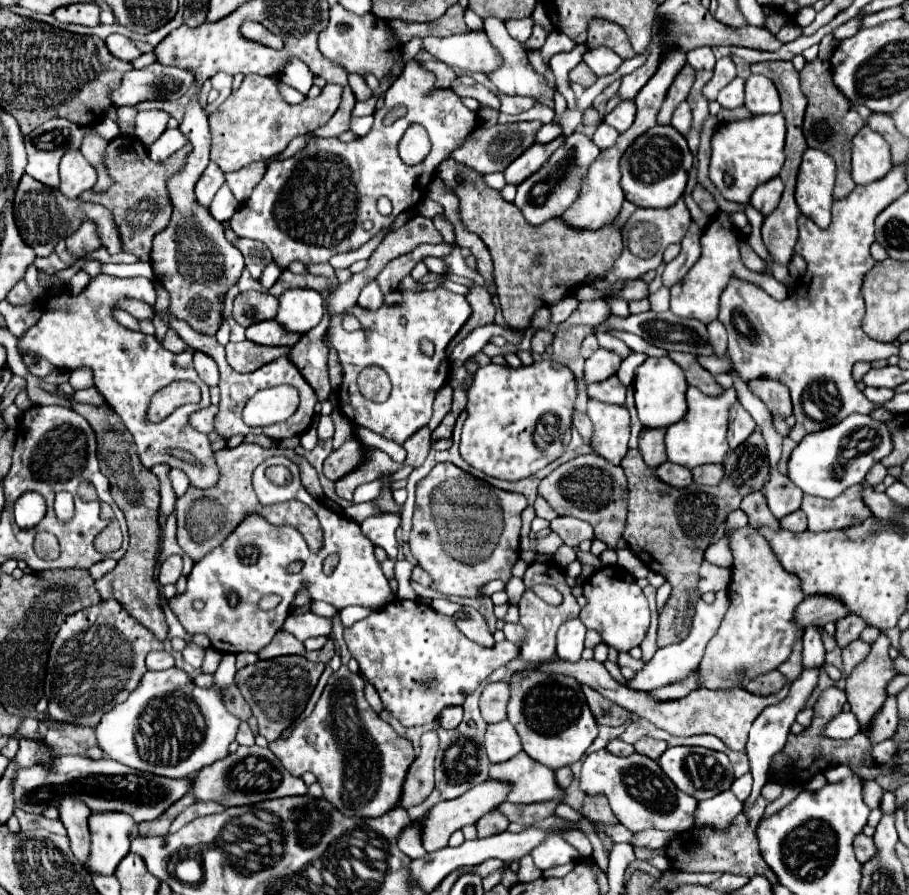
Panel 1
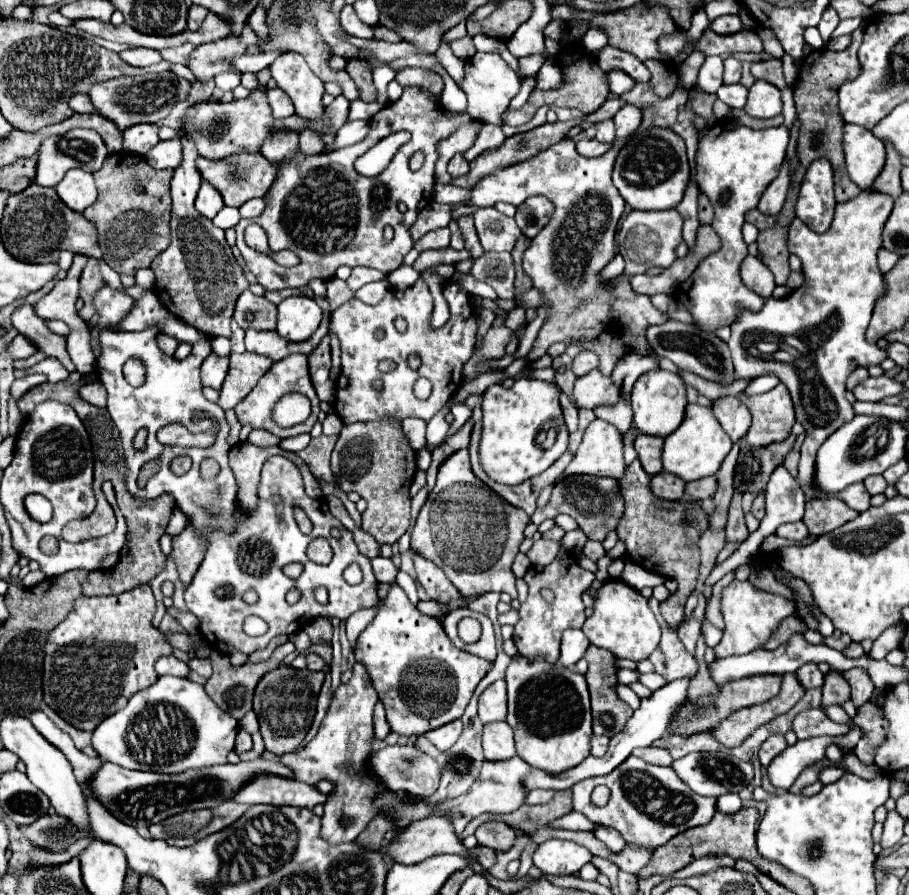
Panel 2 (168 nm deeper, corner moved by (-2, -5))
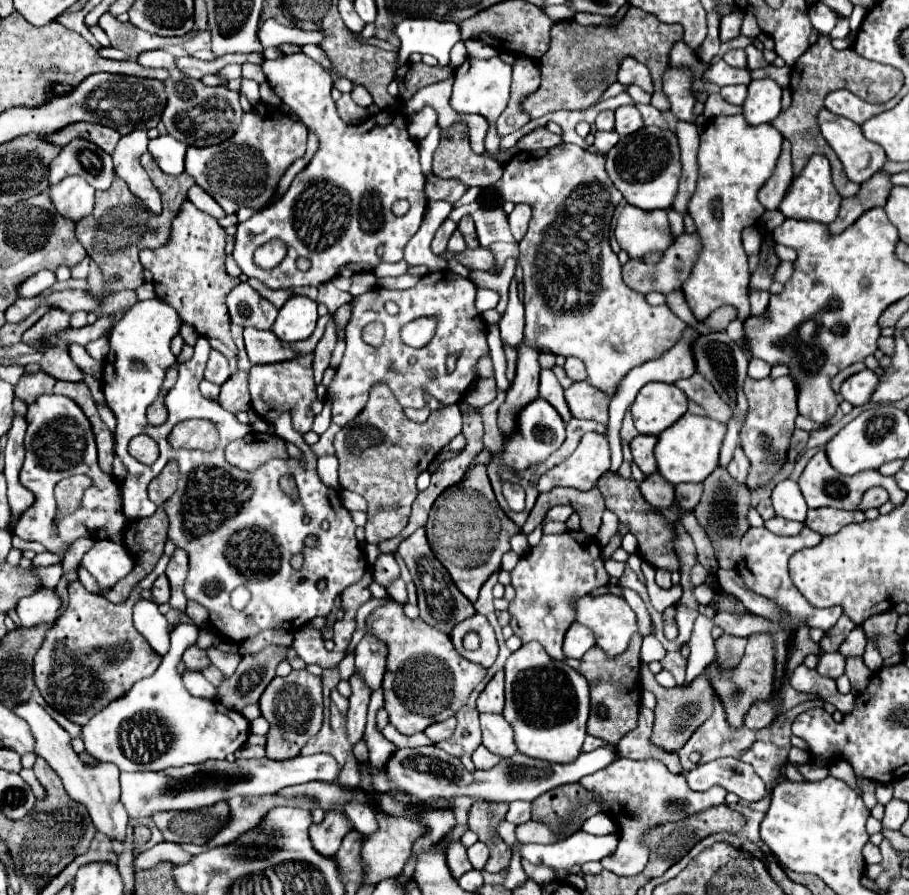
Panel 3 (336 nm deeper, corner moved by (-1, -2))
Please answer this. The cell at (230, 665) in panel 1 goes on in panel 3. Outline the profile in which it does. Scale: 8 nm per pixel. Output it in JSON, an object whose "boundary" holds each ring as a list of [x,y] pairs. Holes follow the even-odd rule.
{"boundary":[[[177,625],[171,633],[171,649],[157,671],[137,681],[129,693],[111,701],[81,727],[87,753],[99,761],[115,763],[121,771],[165,771],[169,767],[225,759],[247,741],[251,733],[249,721],[241,713],[223,707],[219,701],[193,697],[177,675],[175,665],[185,649],[195,645],[197,635],[199,629],[195,625]]]}

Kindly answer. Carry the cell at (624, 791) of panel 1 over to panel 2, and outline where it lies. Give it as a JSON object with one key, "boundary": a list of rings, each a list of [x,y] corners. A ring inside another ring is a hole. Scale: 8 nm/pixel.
{"boundary":[[[624,762],[620,768],[614,768],[608,776],[594,776],[588,780],[582,780],[572,786],[572,798],[574,798],[574,810],[582,812],[588,820],[594,824],[604,824],[616,828],[626,842],[636,846],[652,846],[654,850],[662,844],[666,844],[670,838],[674,838],[680,832],[686,832],[694,826],[708,824],[716,812],[716,800],[708,800],[704,796],[696,796],[686,784],[680,782],[676,772],[672,768],[660,768],[648,764],[648,780],[642,784],[640,778],[636,778],[636,762]],[[598,784],[606,784],[610,788],[610,800],[604,808],[594,808],[590,804],[590,794]]]}

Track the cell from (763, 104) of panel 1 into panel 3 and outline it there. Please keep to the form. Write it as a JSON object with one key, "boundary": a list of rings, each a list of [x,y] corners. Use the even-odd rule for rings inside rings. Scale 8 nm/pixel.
{"boundary":[[[759,79],[759,81],[751,81],[749,85],[749,95],[743,103],[743,117],[747,119],[749,125],[763,125],[763,123],[771,123],[781,111],[781,87],[771,81],[771,79]]]}

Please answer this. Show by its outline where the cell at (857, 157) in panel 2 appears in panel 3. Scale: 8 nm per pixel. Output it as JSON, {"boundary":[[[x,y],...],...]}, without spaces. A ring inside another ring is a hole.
{"boundary":[[[821,109],[817,115],[817,123],[819,123],[821,135],[837,153],[851,181],[855,183],[867,181],[887,161],[887,157],[883,157],[883,149],[867,141],[863,133],[859,133],[859,125],[855,125],[853,121],[833,115],[827,109]]]}

